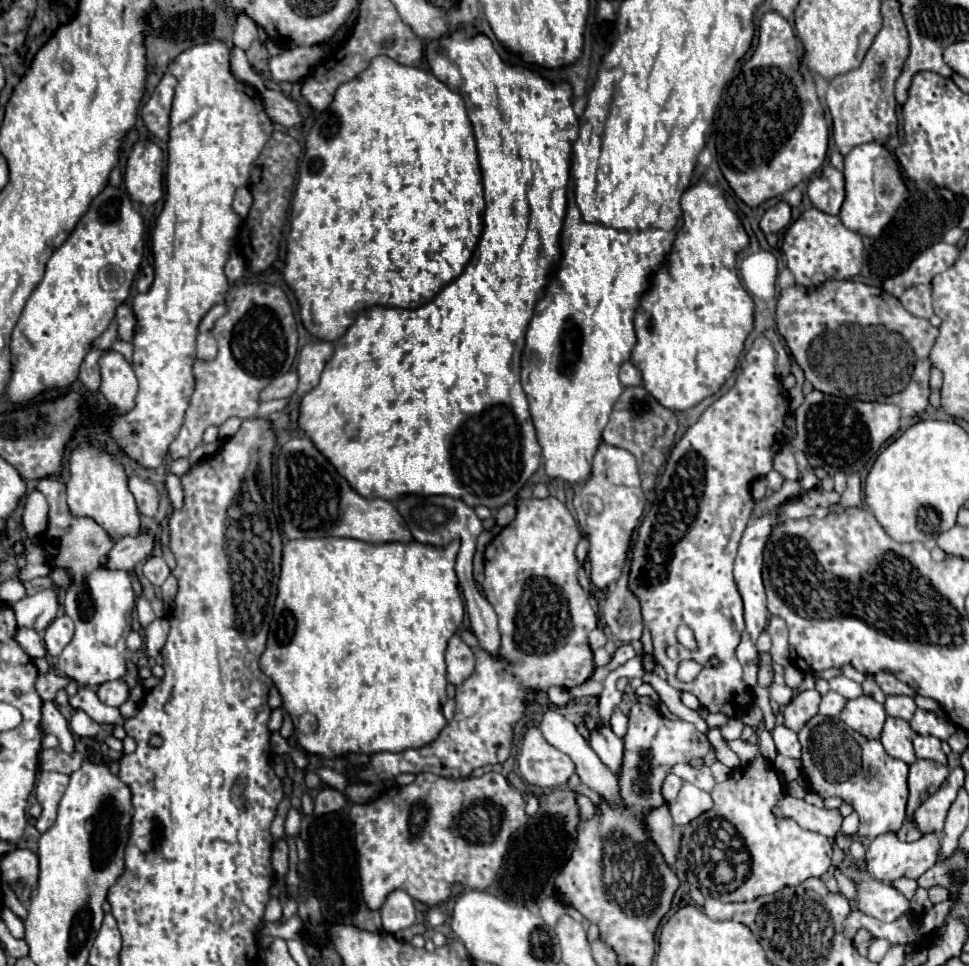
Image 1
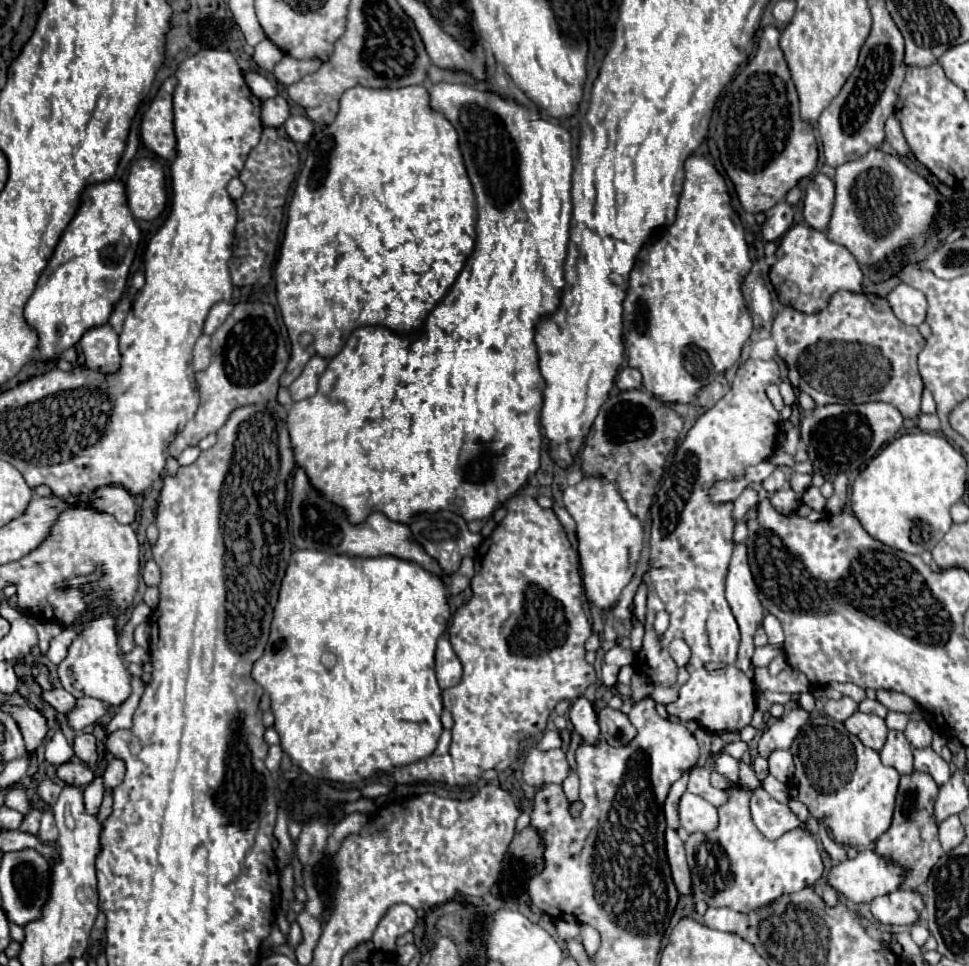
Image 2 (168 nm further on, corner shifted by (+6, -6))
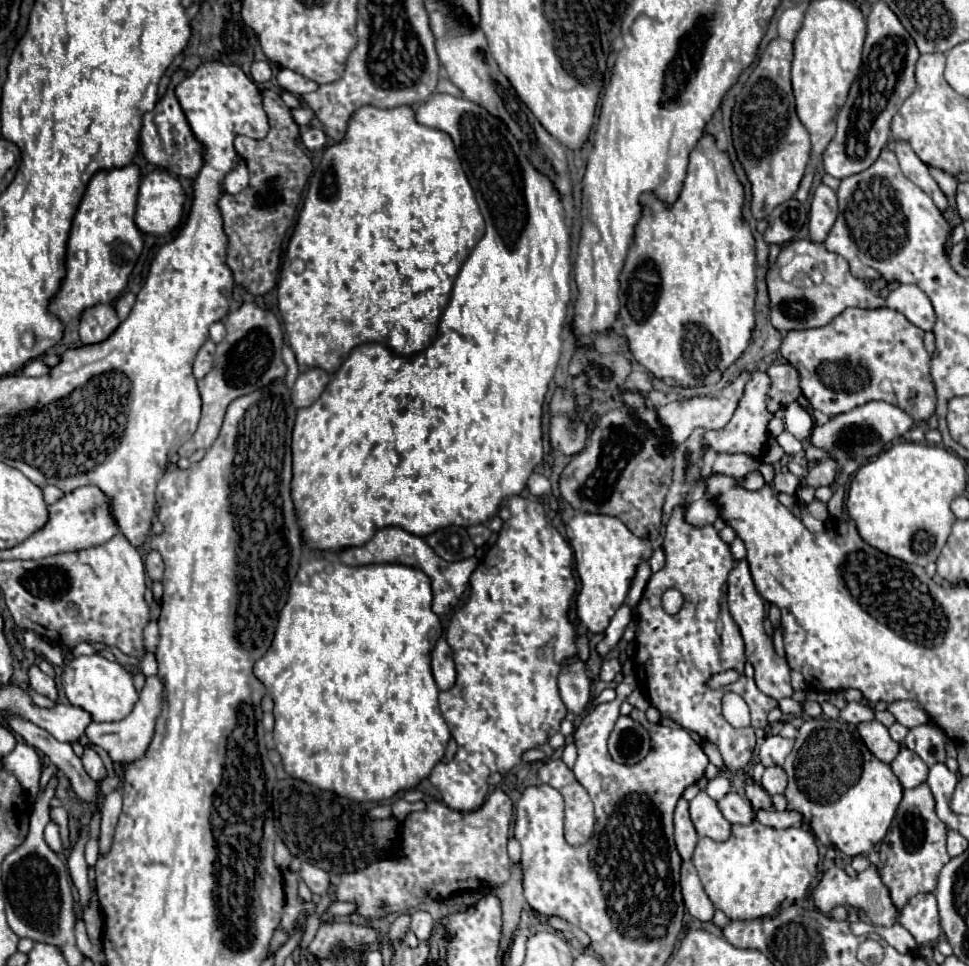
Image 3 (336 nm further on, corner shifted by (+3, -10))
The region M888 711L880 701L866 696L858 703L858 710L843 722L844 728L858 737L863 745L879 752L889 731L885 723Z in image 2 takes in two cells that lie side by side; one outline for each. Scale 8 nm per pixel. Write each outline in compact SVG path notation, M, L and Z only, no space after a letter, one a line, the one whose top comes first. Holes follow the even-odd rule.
M867 696L858 703L858 710L862 711L862 713L871 713L883 718L885 718L885 715L889 711L880 701L877 699L869 699Z
M857 710L843 722L844 728L858 737L866 747L879 752L883 749L889 731L885 718Z

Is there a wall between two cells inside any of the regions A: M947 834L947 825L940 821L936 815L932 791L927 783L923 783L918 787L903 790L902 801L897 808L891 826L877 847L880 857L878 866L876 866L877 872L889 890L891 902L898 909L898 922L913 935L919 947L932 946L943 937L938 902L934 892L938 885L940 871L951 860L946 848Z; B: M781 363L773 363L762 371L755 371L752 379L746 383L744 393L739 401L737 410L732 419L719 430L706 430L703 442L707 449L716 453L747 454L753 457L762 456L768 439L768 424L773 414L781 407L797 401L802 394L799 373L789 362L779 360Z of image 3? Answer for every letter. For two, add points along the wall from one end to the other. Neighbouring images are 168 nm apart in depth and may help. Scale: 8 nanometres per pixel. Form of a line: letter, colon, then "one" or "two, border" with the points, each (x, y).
A: two, border (933, 892), (915, 894), (901, 908), (900, 912)
B: two, border (764, 369), (763, 371), (769, 379), (765, 403), (767, 409), (772, 414)

